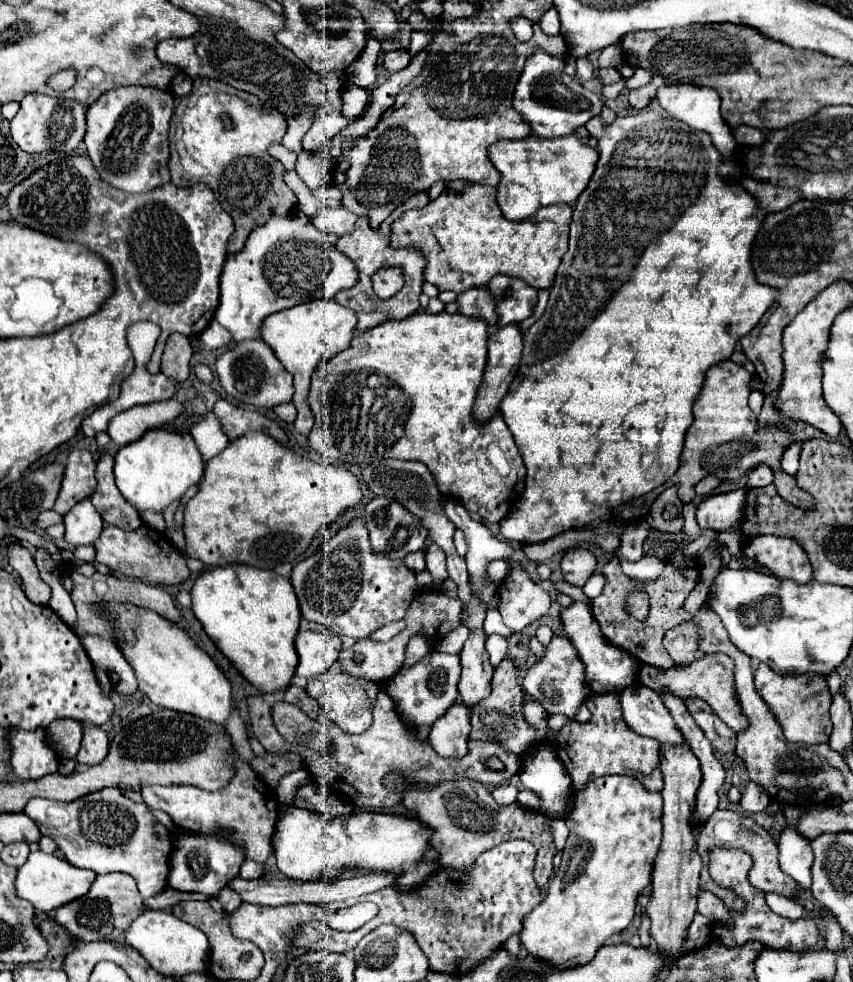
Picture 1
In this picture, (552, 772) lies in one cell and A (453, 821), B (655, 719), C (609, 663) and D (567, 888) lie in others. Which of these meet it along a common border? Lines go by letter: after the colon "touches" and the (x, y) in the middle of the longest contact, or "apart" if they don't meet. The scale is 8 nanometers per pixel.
A: touches (545, 814)
B: apart
C: apart
D: touches (569, 804)

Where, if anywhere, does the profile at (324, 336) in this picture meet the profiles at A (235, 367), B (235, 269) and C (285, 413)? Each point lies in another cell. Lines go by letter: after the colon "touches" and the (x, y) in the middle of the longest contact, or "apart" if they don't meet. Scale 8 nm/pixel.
A: touches (282, 366)
B: touches (289, 307)
C: touches (296, 412)

